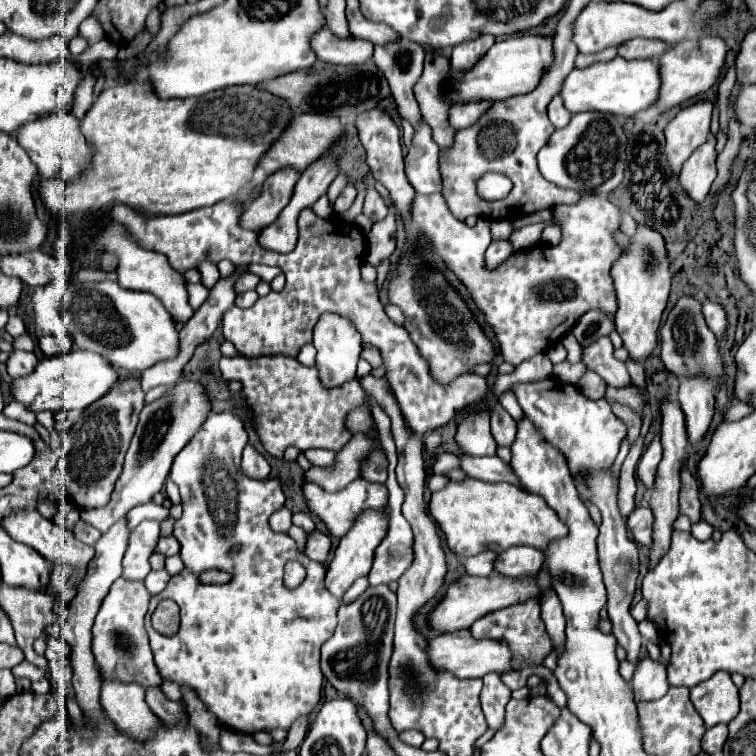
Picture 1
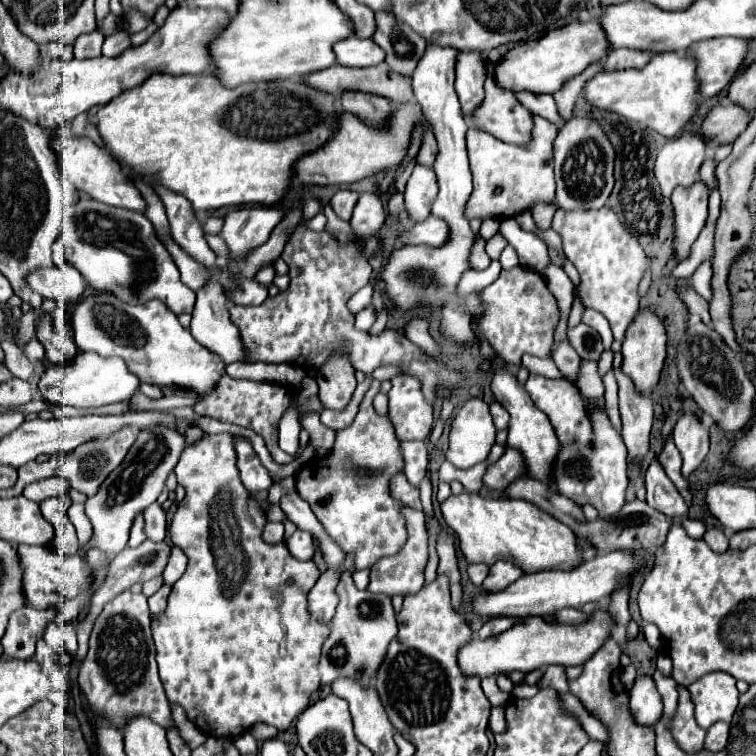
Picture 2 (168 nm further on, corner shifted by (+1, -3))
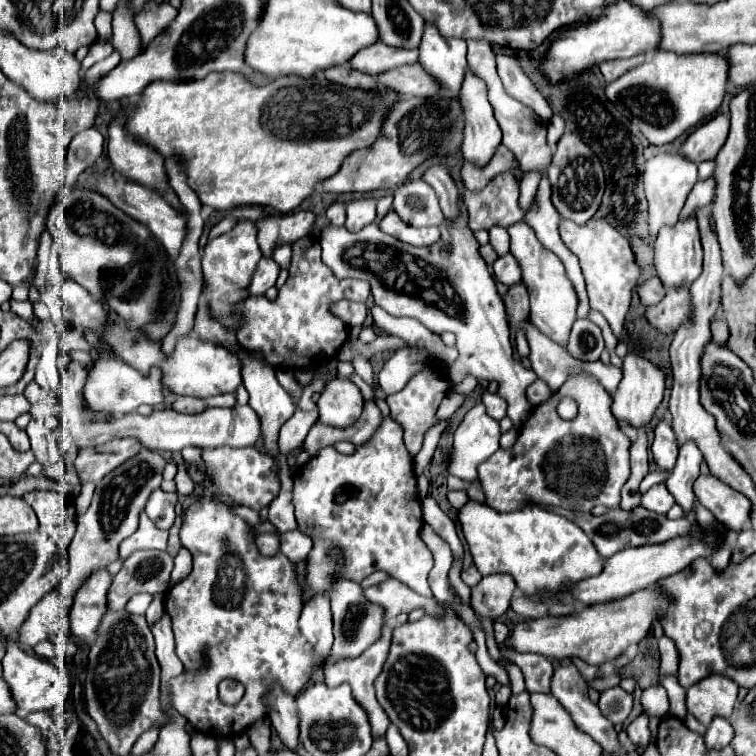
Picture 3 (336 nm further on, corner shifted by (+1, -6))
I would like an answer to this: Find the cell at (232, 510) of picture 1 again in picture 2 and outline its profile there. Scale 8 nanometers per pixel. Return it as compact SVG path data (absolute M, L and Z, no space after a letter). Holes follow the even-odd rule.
M229 432L223 434L205 434L201 440L197 440L195 444L187 446L181 454L179 464L175 466L175 474L177 474L177 482L179 486L185 488L185 498L181 500L181 504L177 506L177 512L171 520L169 526L169 534L171 534L171 542L181 548L185 552L185 556L189 558L187 570L185 574L173 584L173 590L167 598L167 608L163 610L163 614L155 616L151 622L151 632L153 632L153 640L155 640L155 648L157 648L157 664L159 664L159 676L161 682L165 686L165 694L169 698L169 702L179 704L185 708L187 718L205 730L207 736L229 736L229 738L237 738L245 732L251 730L253 724L271 724L277 730L285 732L291 728L293 720L311 704L311 696L319 690L319 672L317 672L317 664L319 664L319 656L321 656L321 648L323 642L327 640L327 636L331 634L329 624L319 622L311 612L309 612L309 604L307 604L307 592L309 588L313 588L313 584L319 578L319 568L313 560L301 562L295 560L291 556L291 552L287 552L285 542L279 544L269 544L263 540L263 526L267 524L267 516L265 510L259 506L259 502L255 498L251 498L251 494L247 492L247 488L243 486L241 478L239 478L239 470L237 470L237 454L235 454L235 436ZM293 578L293 584L287 584L287 580Z

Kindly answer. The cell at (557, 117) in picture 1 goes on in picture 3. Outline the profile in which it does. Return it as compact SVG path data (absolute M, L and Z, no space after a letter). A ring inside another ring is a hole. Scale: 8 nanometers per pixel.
M497 53L497 71L499 77L503 79L505 91L519 99L521 103L527 103L527 107L531 107L541 119L551 119L551 107L547 103L547 99L539 93L539 89L535 87L535 83L525 75L525 71L519 67L517 59L513 55L505 55L505 53Z

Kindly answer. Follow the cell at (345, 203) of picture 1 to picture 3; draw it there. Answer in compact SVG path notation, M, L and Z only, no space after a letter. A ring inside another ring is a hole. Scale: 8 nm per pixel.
M333 203L329 209L327 209L327 221L335 227L341 227L345 225L345 203Z

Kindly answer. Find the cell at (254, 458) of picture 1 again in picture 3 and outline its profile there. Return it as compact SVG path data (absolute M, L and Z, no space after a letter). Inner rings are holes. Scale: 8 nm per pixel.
M219 447L219 449L203 451L201 457L205 463L209 483L215 487L215 491L229 497L233 503L261 511L269 507L269 503L279 495L279 487L281 487L279 467L277 467L277 461L269 453L261 453L255 447L249 447L249 449Z

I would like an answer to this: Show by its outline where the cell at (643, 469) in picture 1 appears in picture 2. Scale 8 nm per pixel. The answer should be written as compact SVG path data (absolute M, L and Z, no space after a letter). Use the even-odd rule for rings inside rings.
M651 460L645 472L645 488L647 488L647 504L669 518L685 518L689 508L685 500L679 496L677 488L671 484L659 460Z

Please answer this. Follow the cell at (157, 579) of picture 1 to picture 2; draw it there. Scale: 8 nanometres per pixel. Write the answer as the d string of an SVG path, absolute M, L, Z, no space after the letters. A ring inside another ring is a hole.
M163 584L151 598L149 598L149 608L151 608L151 614L159 614L163 608L165 608L165 602L167 602L167 596L171 592L171 586L169 584Z

